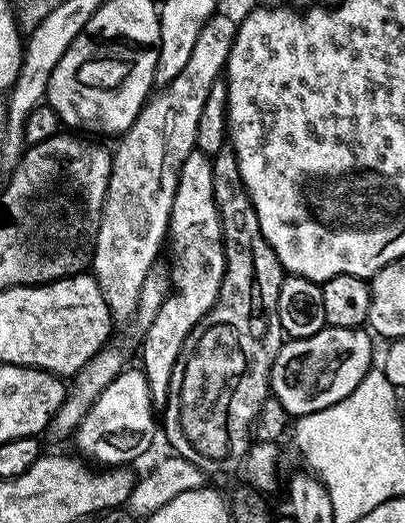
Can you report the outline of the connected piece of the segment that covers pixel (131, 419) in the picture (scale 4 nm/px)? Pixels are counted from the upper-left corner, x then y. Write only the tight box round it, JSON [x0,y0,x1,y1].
[75,367,158,467]

